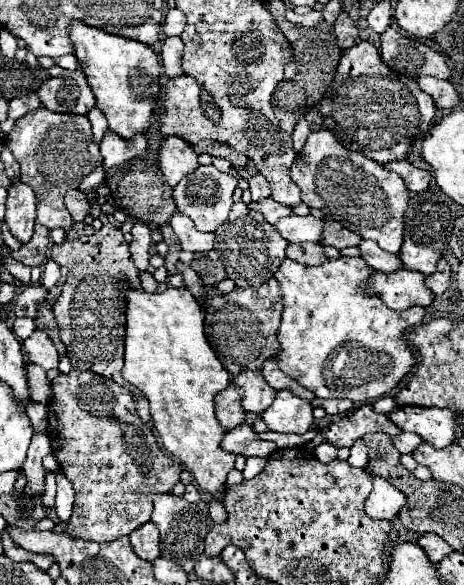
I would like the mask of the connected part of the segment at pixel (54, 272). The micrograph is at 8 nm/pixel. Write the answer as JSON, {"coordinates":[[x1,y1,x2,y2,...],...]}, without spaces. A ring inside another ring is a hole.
{"coordinates":[[48,259,44,263,44,267,42,267,42,285,50,289,50,287,54,287,58,283,58,279,60,279,60,267,58,267,58,263,54,259]]}

